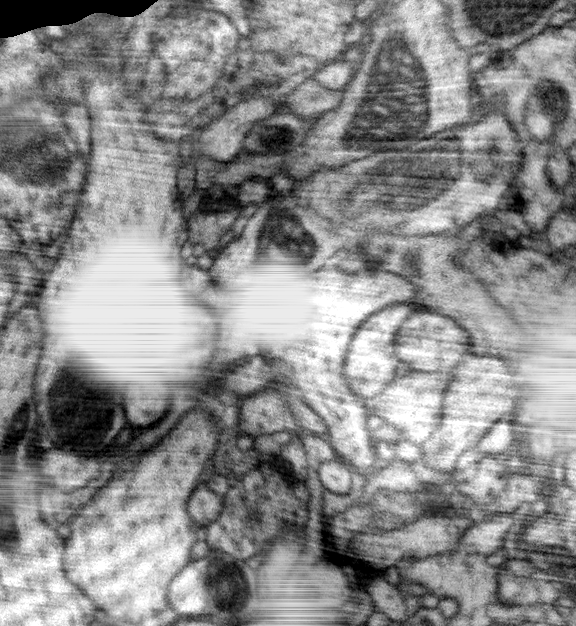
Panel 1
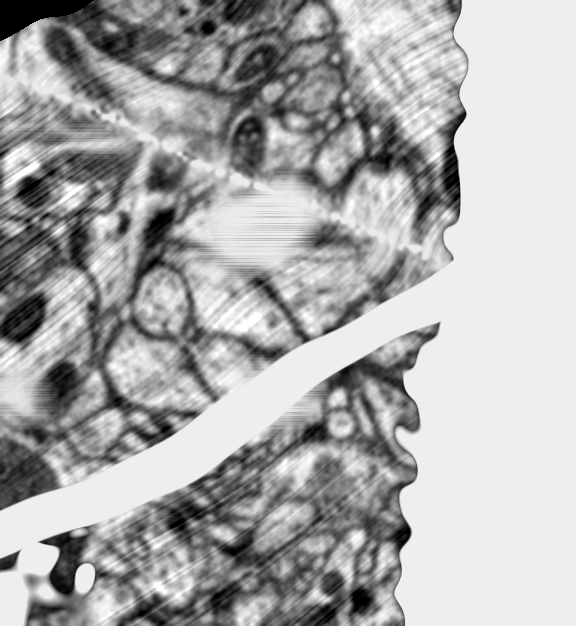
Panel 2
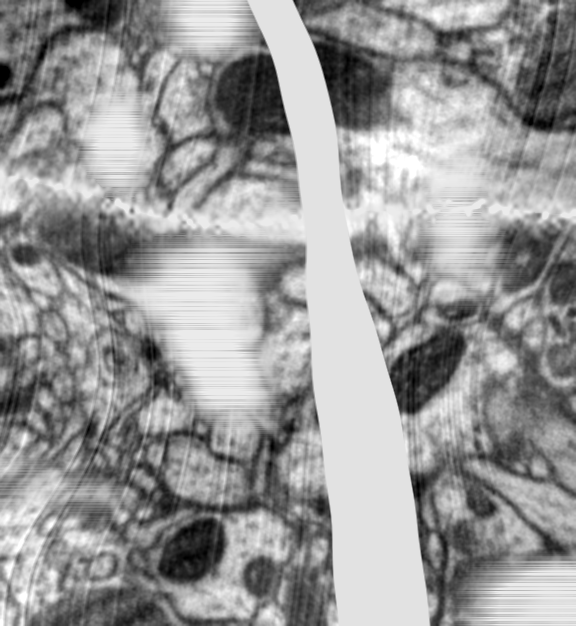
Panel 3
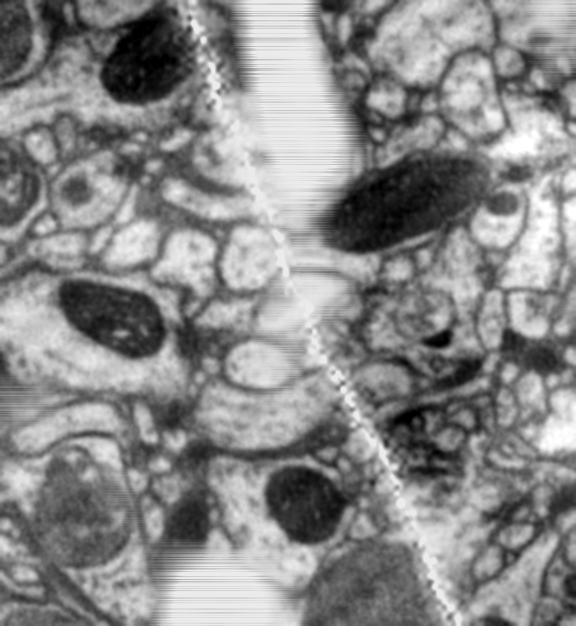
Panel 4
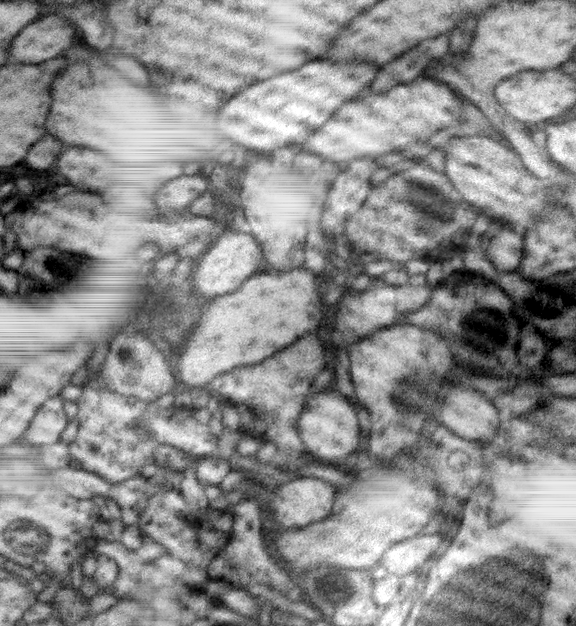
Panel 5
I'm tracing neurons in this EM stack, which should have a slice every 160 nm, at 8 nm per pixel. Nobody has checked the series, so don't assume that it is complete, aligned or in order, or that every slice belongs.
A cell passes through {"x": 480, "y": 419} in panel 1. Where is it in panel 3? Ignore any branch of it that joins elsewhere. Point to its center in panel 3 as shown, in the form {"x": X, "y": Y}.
{"x": 191, "y": 471}

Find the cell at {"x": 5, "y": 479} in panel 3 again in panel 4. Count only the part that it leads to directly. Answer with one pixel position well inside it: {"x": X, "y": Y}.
{"x": 529, "y": 390}

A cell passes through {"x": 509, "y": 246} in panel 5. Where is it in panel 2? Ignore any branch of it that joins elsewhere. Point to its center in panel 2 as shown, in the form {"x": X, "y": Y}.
{"x": 310, "y": 21}

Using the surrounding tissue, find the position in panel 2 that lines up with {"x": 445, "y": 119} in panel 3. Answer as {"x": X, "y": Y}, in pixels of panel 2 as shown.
{"x": 419, "y": 38}

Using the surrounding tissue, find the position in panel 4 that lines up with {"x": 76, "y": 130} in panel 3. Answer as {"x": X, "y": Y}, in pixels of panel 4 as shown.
{"x": 430, "y": 84}

